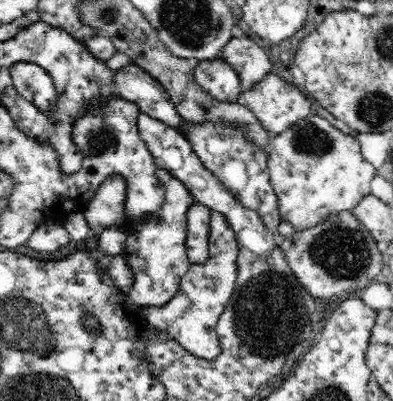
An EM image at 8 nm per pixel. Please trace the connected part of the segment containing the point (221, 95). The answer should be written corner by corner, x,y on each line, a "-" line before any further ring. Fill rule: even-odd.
220,57
199,61
193,74
196,83
217,101
236,102
243,92
236,70

